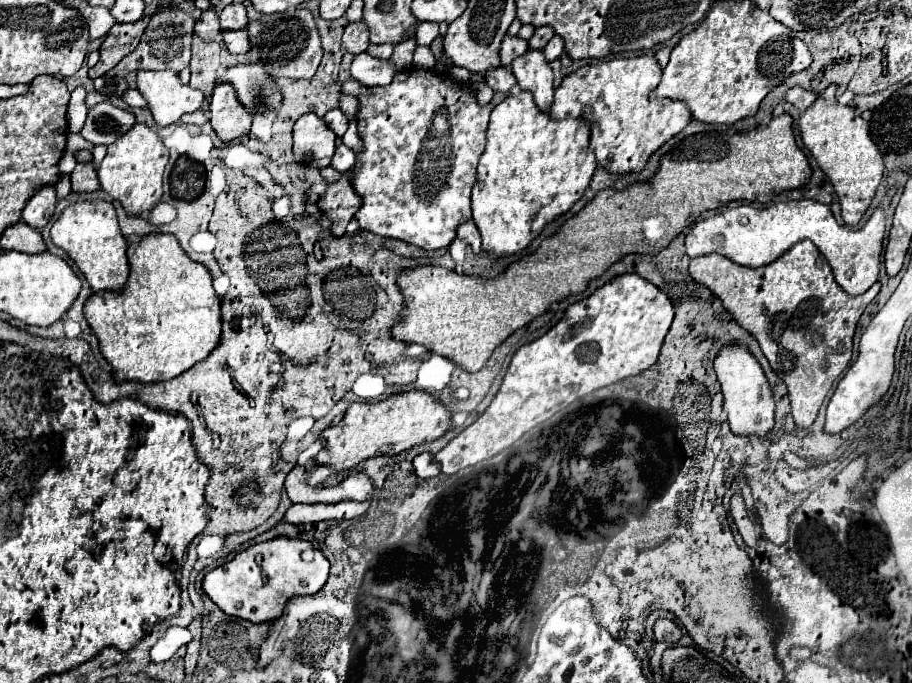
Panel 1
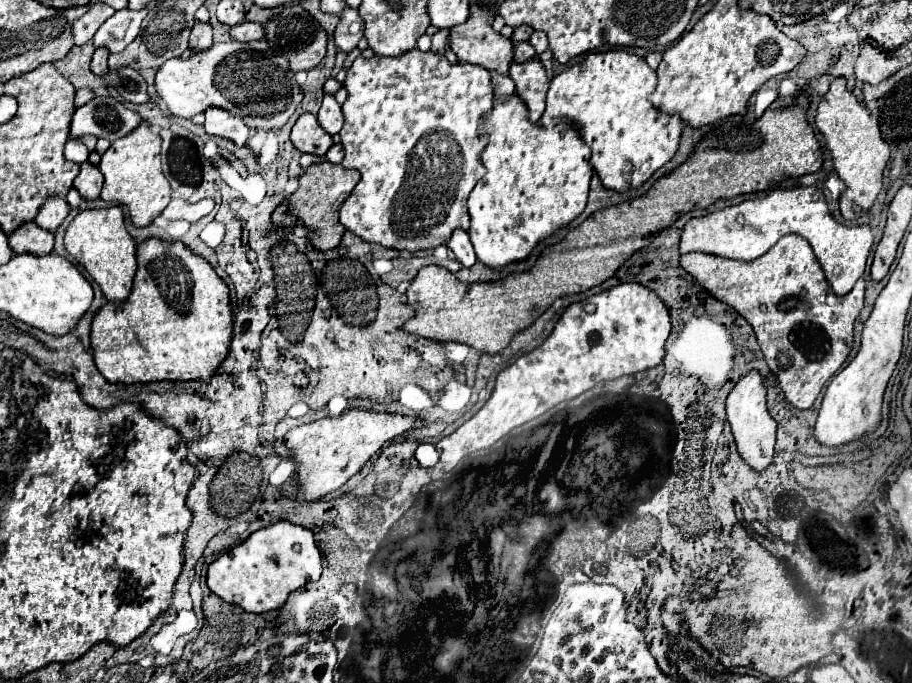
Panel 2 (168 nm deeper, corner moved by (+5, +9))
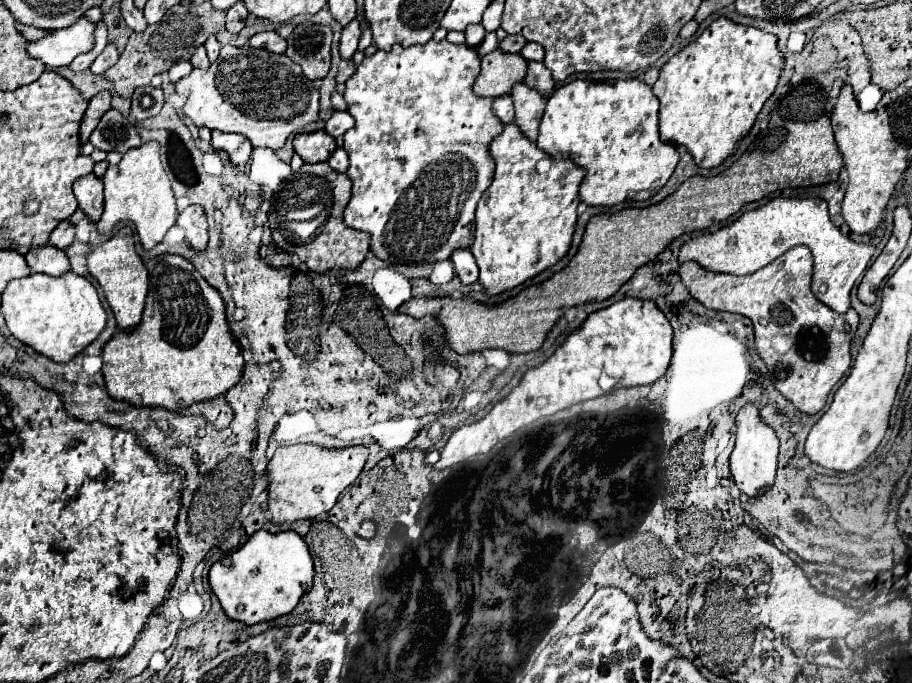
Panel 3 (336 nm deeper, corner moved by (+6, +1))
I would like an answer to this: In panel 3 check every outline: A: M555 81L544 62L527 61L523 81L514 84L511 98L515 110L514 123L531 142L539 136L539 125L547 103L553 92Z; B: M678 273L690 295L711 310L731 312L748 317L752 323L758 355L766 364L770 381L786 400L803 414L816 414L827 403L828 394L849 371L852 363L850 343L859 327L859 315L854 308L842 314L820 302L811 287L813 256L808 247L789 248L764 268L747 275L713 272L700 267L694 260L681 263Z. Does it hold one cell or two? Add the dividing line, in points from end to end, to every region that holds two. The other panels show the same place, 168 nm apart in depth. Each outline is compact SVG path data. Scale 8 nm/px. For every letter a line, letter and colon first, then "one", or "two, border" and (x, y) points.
A: two, border (523, 82), (534, 86), (546, 97)
B: one

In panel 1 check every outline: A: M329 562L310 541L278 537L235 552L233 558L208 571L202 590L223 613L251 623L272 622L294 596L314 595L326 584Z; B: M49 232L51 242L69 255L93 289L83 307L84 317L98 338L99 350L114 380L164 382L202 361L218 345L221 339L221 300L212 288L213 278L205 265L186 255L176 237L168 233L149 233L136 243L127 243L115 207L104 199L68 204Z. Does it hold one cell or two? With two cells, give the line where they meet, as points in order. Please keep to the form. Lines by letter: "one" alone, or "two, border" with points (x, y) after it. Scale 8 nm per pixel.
A: one
B: two, border (129, 243), (126, 246), (128, 274), (121, 289), (95, 290), (93, 292)

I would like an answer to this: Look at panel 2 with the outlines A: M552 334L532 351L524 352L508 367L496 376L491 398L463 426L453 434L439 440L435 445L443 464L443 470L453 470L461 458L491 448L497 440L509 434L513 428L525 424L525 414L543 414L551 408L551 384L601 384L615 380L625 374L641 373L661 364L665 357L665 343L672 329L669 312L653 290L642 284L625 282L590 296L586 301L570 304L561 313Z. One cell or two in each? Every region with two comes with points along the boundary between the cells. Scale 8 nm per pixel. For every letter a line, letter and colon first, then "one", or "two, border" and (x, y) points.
A: one

